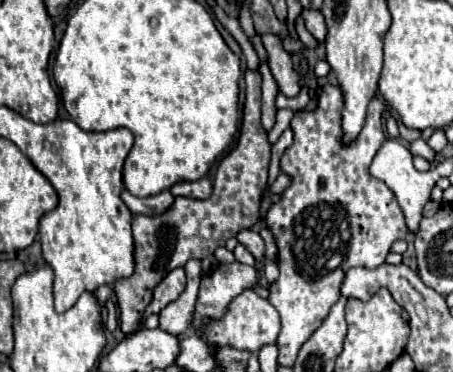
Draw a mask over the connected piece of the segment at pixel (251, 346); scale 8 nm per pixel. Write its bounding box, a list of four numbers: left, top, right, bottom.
[208,290,280,354]

